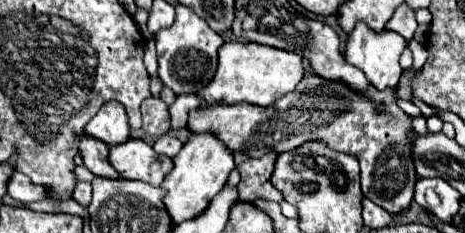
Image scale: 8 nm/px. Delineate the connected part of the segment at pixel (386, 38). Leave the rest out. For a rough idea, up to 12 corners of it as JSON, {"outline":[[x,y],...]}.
{"outline":[[358,22],[344,58],[378,90],[398,84],[408,42]]}

